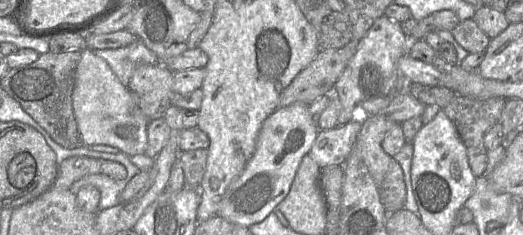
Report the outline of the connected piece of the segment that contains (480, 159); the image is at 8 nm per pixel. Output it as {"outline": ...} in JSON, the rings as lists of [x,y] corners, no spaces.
{"outline":[[[456,95],[444,108],[466,146],[469,165],[476,177],[481,177],[487,167],[484,135],[499,120],[506,100],[503,97],[481,100]]]}

